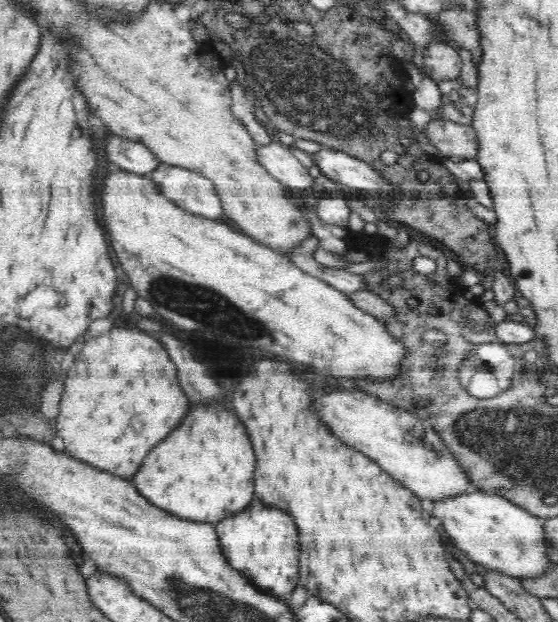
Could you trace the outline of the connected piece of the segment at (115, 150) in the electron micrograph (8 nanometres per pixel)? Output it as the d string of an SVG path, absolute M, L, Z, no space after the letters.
M112 132L104 141L111 169L145 175L155 171L162 163L144 143L129 141Z

